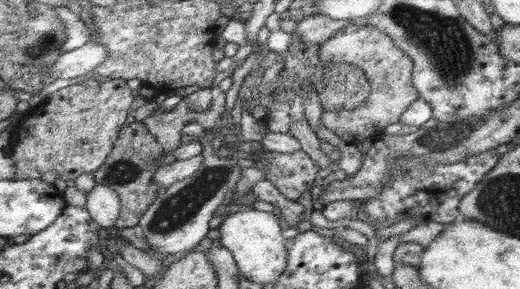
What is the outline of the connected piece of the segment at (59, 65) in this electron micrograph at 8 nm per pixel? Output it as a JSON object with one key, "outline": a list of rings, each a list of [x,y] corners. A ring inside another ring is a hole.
{"outline":[[[88,41],[83,47],[64,53],[55,62],[55,67],[49,69],[56,79],[70,79],[88,75],[96,71],[98,64],[106,60],[107,54],[102,45]]]}

